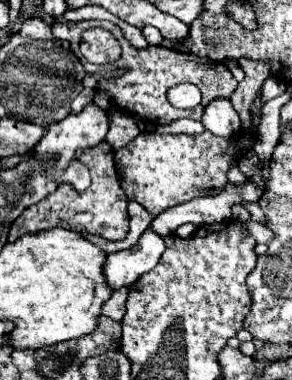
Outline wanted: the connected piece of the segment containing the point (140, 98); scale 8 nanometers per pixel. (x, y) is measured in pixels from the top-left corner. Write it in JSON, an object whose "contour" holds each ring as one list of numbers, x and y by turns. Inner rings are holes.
{"contour":[[79,21,79,23,53,23,53,33,57,35,57,39,67,39,71,43,71,49,75,51,75,55,79,57,79,61,83,63,87,73,97,73,97,71,111,71,111,69,125,69,125,75,119,79,109,79,109,81,101,81,99,87,107,87,107,95,111,99,111,103,115,103,121,111,127,111,129,115,149,121,153,125,167,125,175,119,201,119,203,109,219,97,229,99,231,93,237,87,237,81,233,79,233,75,227,71,227,67,223,63,215,63,207,57,199,57,193,53,179,53,173,49,165,49,165,47,155,47,149,45,145,49,135,49,131,47,131,43,123,37,123,31,111,23,111,21],[91,27,105,27,109,29,121,43,123,53,117,61,113,63,105,63,105,65,93,65,89,63,81,53,79,53,79,33],[179,83,193,83,201,89,203,93,203,101,195,107,195,109,175,109,169,101,167,101,167,89]]}

